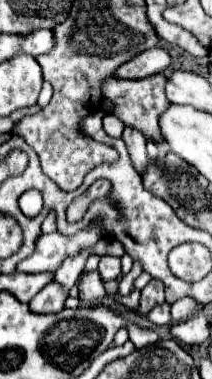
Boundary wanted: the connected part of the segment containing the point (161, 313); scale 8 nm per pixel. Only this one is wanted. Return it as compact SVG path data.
M163 303L163 305L159 305L159 307L155 307L149 315L147 315L147 319L151 319L151 323L155 323L155 325L169 325L171 323L171 311L169 311L171 307L167 305L167 303Z

